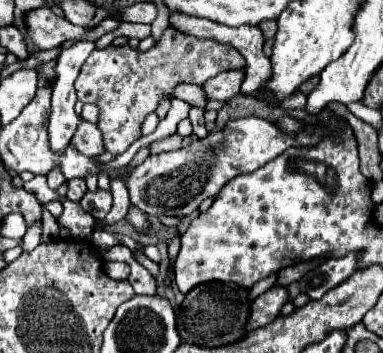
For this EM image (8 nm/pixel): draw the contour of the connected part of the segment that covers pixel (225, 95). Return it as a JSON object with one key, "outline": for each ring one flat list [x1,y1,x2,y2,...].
{"outline":[[229,70,225,74,209,78,203,84,203,92,205,92,207,100,221,100,221,102,225,102,225,100,233,98,239,92,243,78,245,78,245,70]]}

